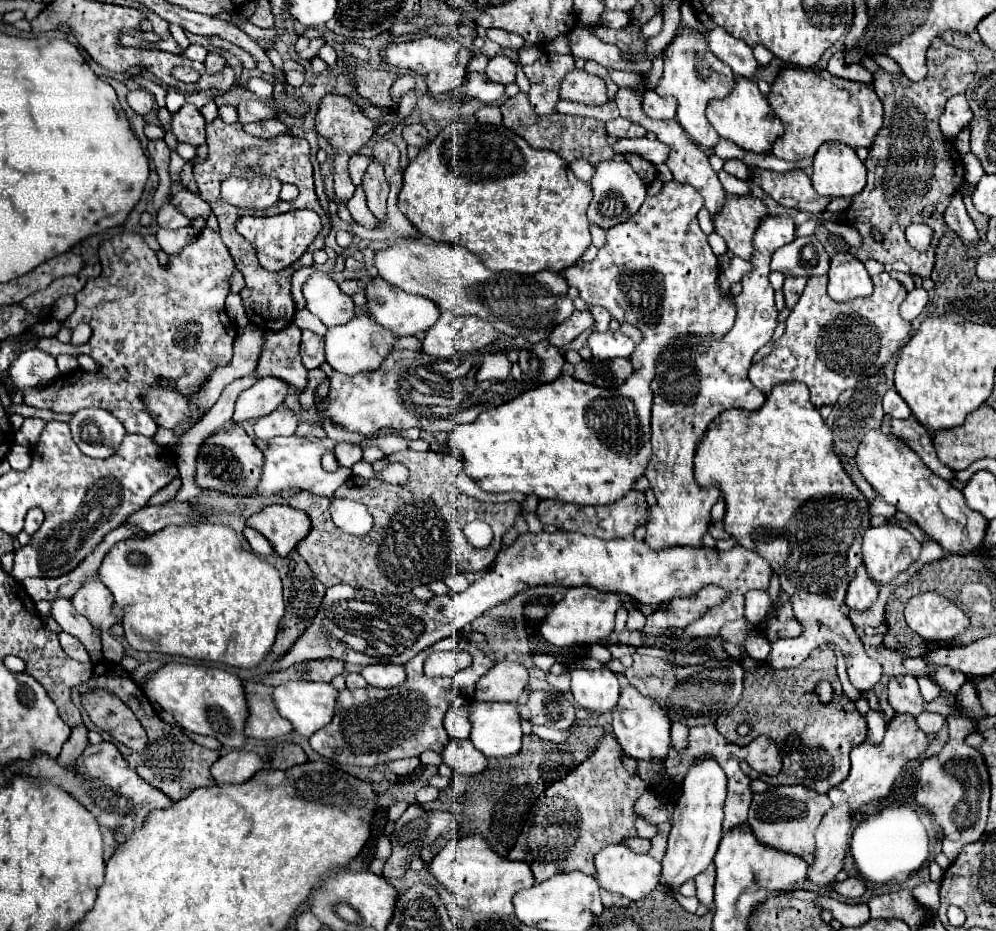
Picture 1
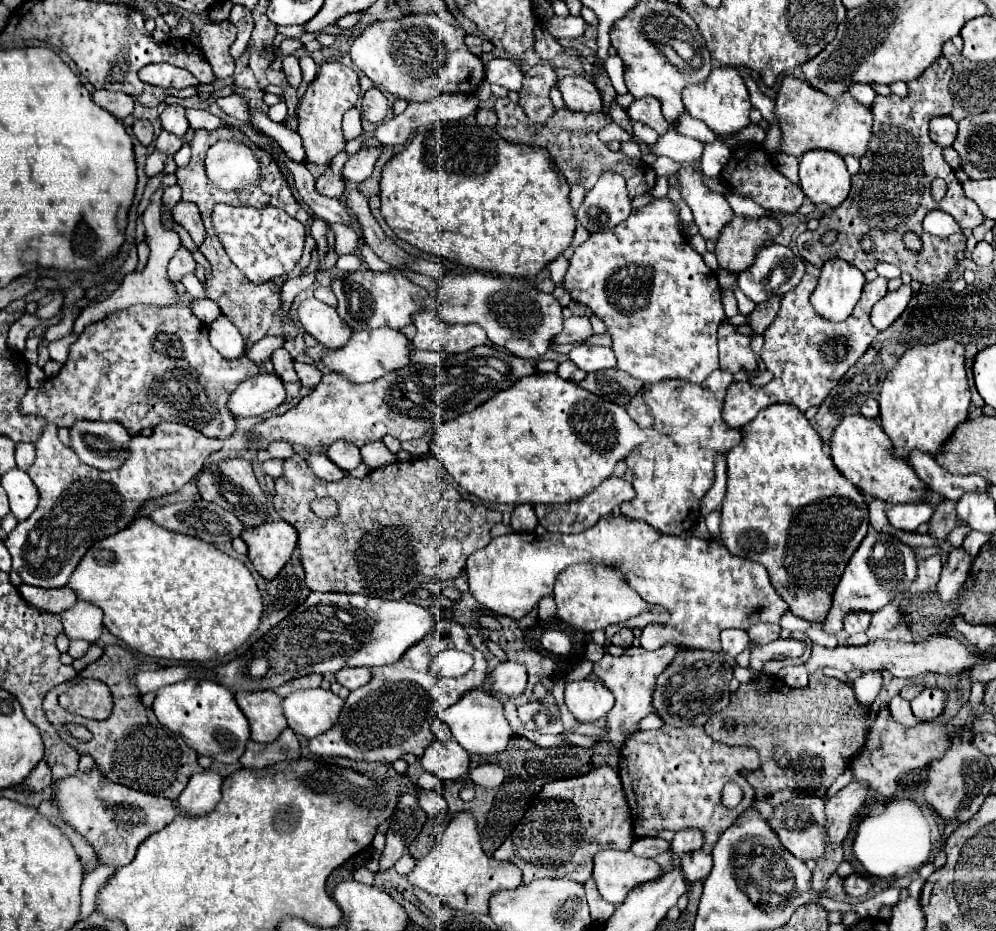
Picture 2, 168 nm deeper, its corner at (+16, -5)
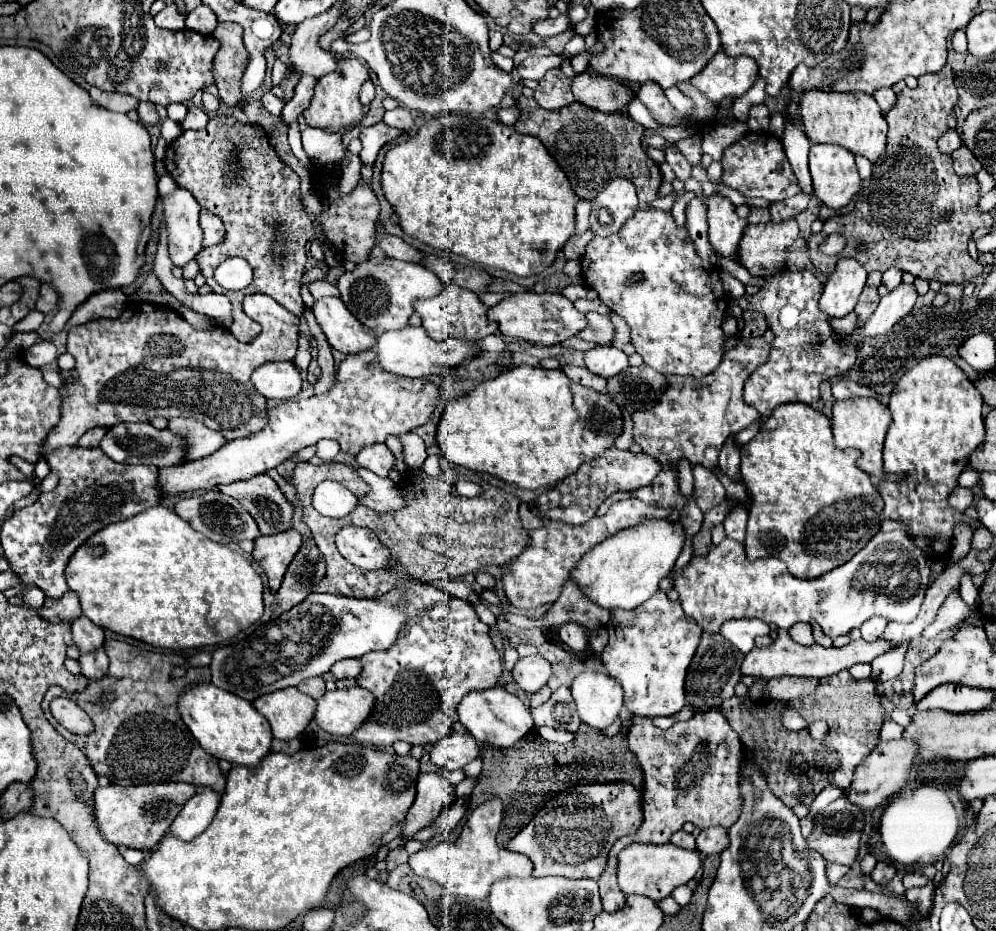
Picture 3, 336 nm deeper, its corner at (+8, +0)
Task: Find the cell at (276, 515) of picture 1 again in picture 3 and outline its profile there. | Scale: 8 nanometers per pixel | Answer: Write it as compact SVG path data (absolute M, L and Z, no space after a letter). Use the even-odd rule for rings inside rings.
M296 529L276 533L276 535L260 535L254 541L252 557L266 571L272 591L278 591L282 577L284 577L292 557L298 553L300 545L302 545L302 537Z

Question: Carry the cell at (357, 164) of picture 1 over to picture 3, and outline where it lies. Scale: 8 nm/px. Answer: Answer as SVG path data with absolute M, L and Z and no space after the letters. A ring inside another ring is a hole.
M378 123L378 125L372 125L372 127L364 127L362 133L360 133L360 141L362 141L360 159L362 159L362 163L364 163L364 165L374 165L378 151L380 151L386 143L394 141L400 133L402 133L402 131L384 127L384 123Z

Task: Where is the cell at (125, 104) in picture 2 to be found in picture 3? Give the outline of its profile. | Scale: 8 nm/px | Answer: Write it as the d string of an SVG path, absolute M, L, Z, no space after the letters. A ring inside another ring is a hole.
M92 87L90 89L90 97L102 105L104 109L110 109L110 111L120 111L120 113L128 113L132 109L138 107L138 99L132 97L132 95L124 95L124 93L108 93L108 91L102 91L98 87Z

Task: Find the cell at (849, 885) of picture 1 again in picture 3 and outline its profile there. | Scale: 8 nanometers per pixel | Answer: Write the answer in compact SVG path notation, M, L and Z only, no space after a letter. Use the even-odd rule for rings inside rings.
M876 863L874 871L870 873L870 879L872 879L872 881L876 881L878 885L886 887L886 885L888 885L888 881L890 881L894 875L896 875L896 869L894 869L892 865L888 865L888 863Z

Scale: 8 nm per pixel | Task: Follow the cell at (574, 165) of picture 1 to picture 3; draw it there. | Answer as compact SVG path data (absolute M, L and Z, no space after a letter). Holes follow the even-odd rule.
M580 199L576 205L576 235L582 235L590 227L588 215L590 215L590 201Z

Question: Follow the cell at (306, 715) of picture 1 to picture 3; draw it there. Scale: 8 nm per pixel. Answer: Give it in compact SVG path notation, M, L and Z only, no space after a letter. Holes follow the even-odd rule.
M358 685L352 689L326 691L320 699L316 699L314 721L326 733L346 737L364 723L368 711L372 711L372 703L372 693Z

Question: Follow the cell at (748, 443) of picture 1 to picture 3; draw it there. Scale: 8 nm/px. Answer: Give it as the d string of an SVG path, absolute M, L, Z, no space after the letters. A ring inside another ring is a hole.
M784 403L776 407L756 437L740 449L740 459L740 473L752 501L744 541L746 555L750 549L774 549L774 557L782 559L794 577L812 581L844 565L880 531L882 497L874 489L870 475L856 469L856 451L842 451L832 443L830 421L824 413L804 403Z

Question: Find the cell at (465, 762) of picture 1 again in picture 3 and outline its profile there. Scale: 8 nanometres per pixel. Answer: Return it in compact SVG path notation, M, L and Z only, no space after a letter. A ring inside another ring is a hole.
M450 733L430 751L430 761L444 769L462 769L478 757L478 741L470 733Z

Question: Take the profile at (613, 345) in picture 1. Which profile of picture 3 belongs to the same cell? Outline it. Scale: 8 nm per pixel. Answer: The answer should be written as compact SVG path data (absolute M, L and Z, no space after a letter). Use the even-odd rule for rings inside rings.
M602 345L586 351L584 361L592 373L602 375L606 379L628 367L628 355L614 345Z

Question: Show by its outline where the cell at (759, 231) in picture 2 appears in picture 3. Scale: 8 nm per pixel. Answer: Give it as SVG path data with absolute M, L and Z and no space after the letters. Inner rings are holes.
M794 219L776 223L776 225L774 225L774 221L760 223L760 225L748 225L740 239L740 247L738 247L740 265L746 267L750 275L770 277L786 265L786 249L796 241L796 237L798 237L798 225Z

